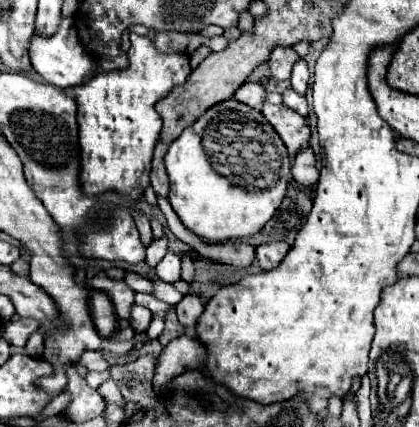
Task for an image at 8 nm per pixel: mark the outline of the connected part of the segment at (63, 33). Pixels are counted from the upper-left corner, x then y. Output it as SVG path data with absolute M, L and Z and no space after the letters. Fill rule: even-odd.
M72 17L62 19L62 25L54 37L46 39L46 37L34 35L30 41L30 59L32 59L32 67L42 75L42 79L60 89L82 85L92 75L96 75L94 59L84 51L84 47L76 39L76 27L74 27Z

